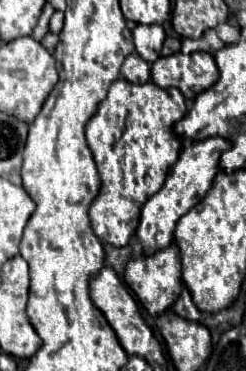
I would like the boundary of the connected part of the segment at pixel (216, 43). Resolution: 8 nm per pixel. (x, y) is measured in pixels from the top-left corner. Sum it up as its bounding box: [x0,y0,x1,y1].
[181,30,225,54]

